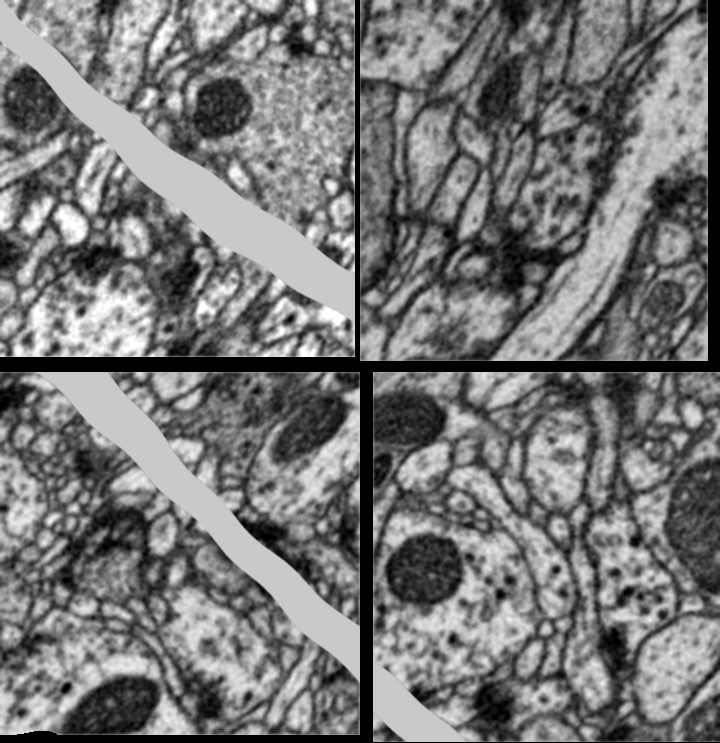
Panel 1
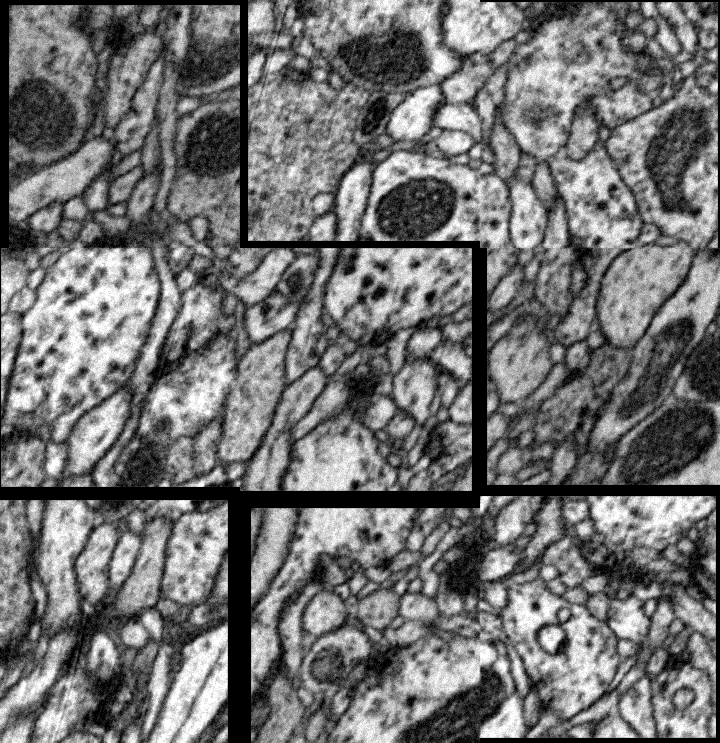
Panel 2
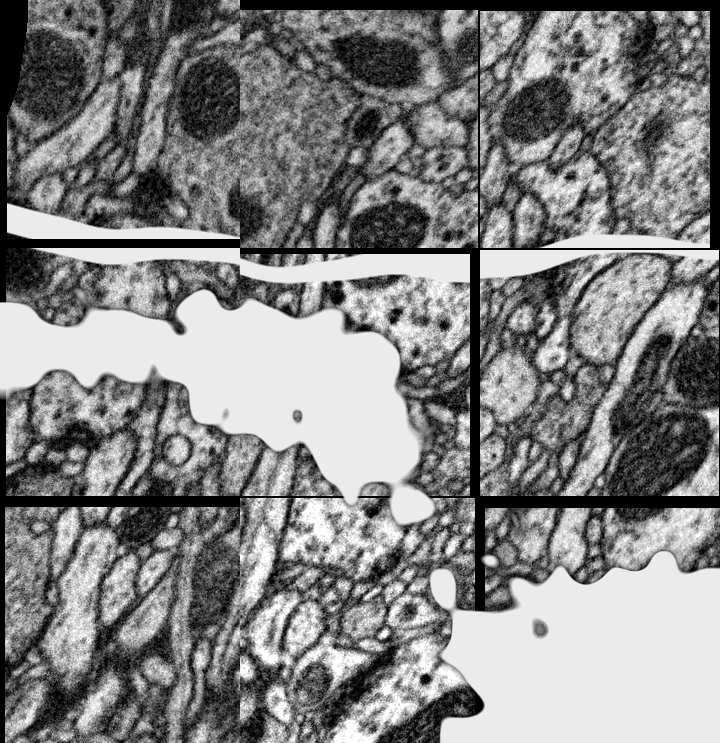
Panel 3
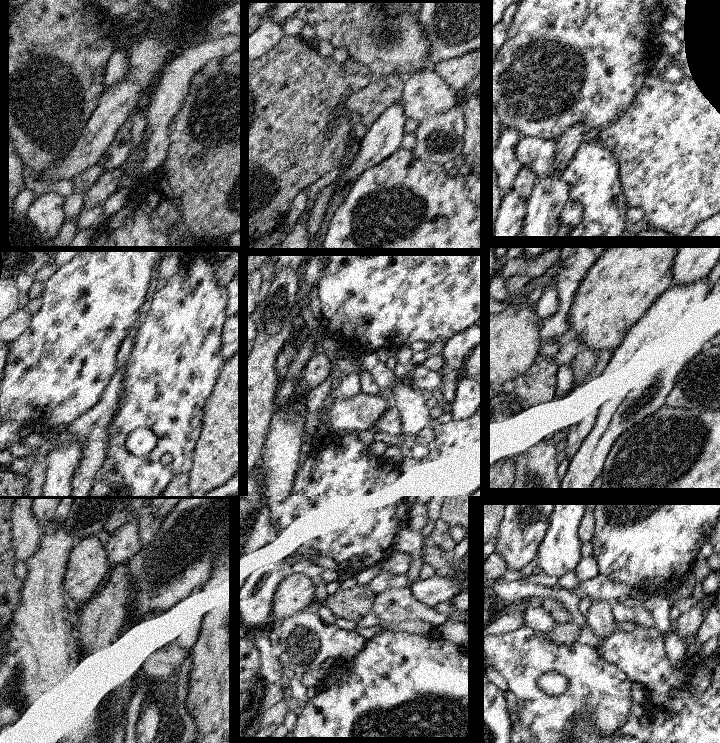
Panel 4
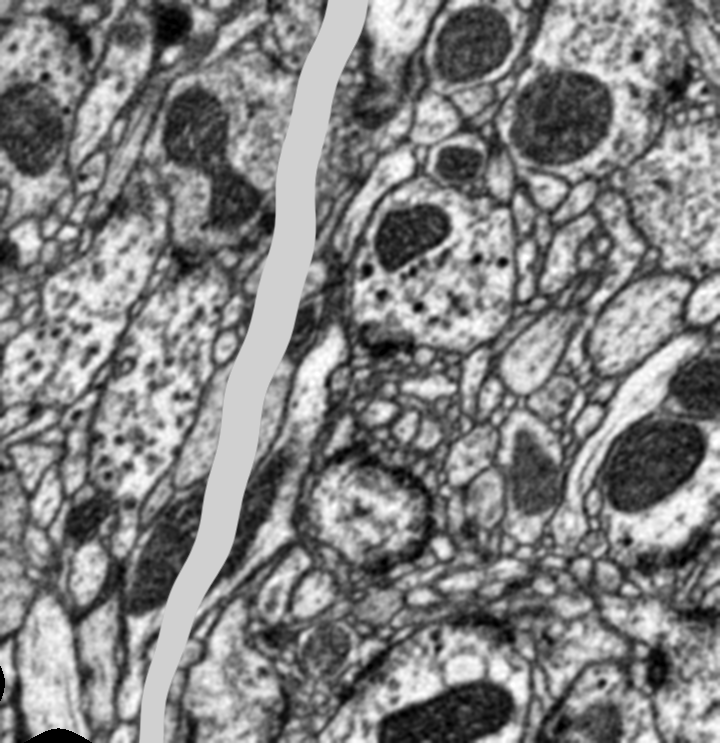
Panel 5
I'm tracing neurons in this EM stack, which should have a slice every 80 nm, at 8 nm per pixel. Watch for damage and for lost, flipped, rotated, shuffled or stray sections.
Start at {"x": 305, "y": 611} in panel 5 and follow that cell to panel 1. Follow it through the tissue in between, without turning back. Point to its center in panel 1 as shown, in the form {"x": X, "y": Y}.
{"x": 673, "y": 243}

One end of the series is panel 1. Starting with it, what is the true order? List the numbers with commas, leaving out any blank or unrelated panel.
1, 2, 3, 4, 5

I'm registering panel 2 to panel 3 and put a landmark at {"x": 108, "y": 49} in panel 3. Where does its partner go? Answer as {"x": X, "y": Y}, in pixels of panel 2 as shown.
{"x": 107, "y": 99}

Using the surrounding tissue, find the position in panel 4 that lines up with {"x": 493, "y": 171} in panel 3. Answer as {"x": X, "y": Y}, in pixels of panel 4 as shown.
{"x": 507, "y": 135}

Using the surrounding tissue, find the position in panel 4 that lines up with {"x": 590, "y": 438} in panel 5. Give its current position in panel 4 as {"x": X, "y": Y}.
{"x": 589, "y": 436}

